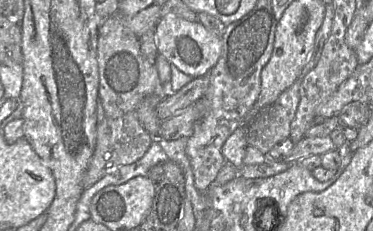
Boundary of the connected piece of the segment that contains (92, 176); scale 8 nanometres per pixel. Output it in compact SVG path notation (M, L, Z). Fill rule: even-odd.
M136 110L117 118L105 117L103 121L98 122L94 153L83 178L84 189L91 187L118 167L138 161L147 152L153 139L140 123Z

